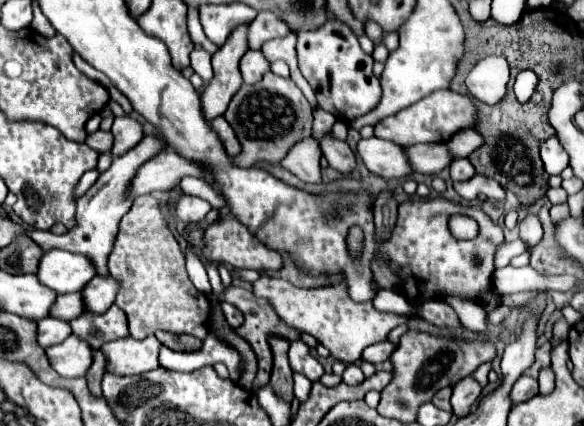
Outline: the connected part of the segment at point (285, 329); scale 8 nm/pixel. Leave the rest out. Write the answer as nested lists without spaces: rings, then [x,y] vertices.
[[[228,286],[228,288],[224,288],[224,294],[220,296],[220,300],[226,300],[226,302],[230,302],[230,304],[234,304],[236,308],[242,310],[242,314],[244,314],[244,318],[246,318],[246,324],[242,324],[242,326],[236,328],[234,332],[236,332],[238,336],[242,336],[242,338],[252,346],[252,350],[254,350],[254,354],[256,354],[256,358],[258,358],[258,376],[256,376],[256,380],[254,380],[254,388],[268,384],[268,380],[270,380],[270,370],[272,370],[272,352],[270,352],[270,346],[268,346],[268,336],[270,336],[270,334],[276,334],[276,336],[282,336],[282,338],[288,338],[288,340],[298,340],[298,338],[300,338],[300,332],[298,332],[296,328],[288,326],[288,324],[276,314],[276,310],[272,308],[272,304],[270,304],[268,300],[254,296],[252,292],[246,292],[244,288]]]

